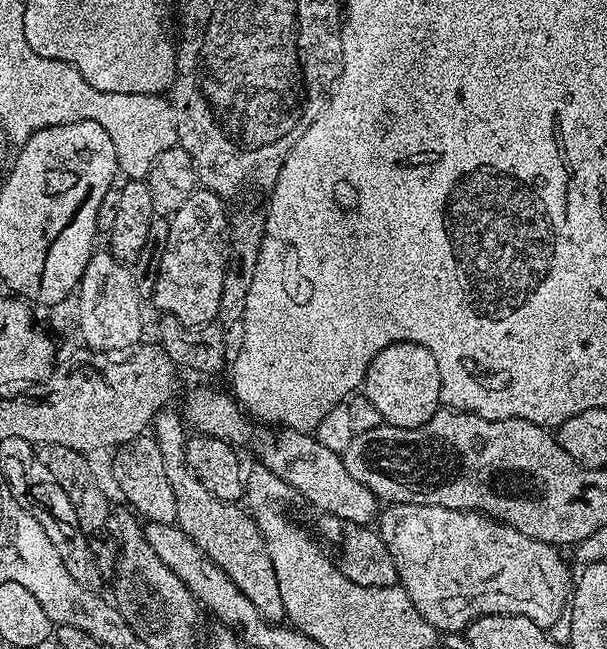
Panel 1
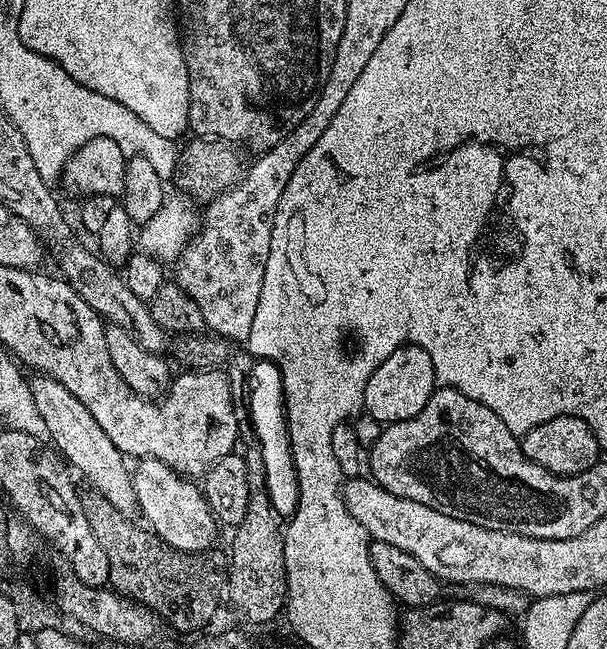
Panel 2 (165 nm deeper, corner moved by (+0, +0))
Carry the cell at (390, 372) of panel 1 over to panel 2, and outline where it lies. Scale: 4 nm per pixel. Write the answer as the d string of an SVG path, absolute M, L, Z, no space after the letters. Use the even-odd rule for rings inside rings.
M403 344L398 350L394 350L394 354L390 354L390 358L386 358L386 362L382 362L382 366L378 366L378 374L374 374L374 382L370 385L367 411L381 416L381 421L384 422L418 416L436 397L441 380L441 369L426 345Z

